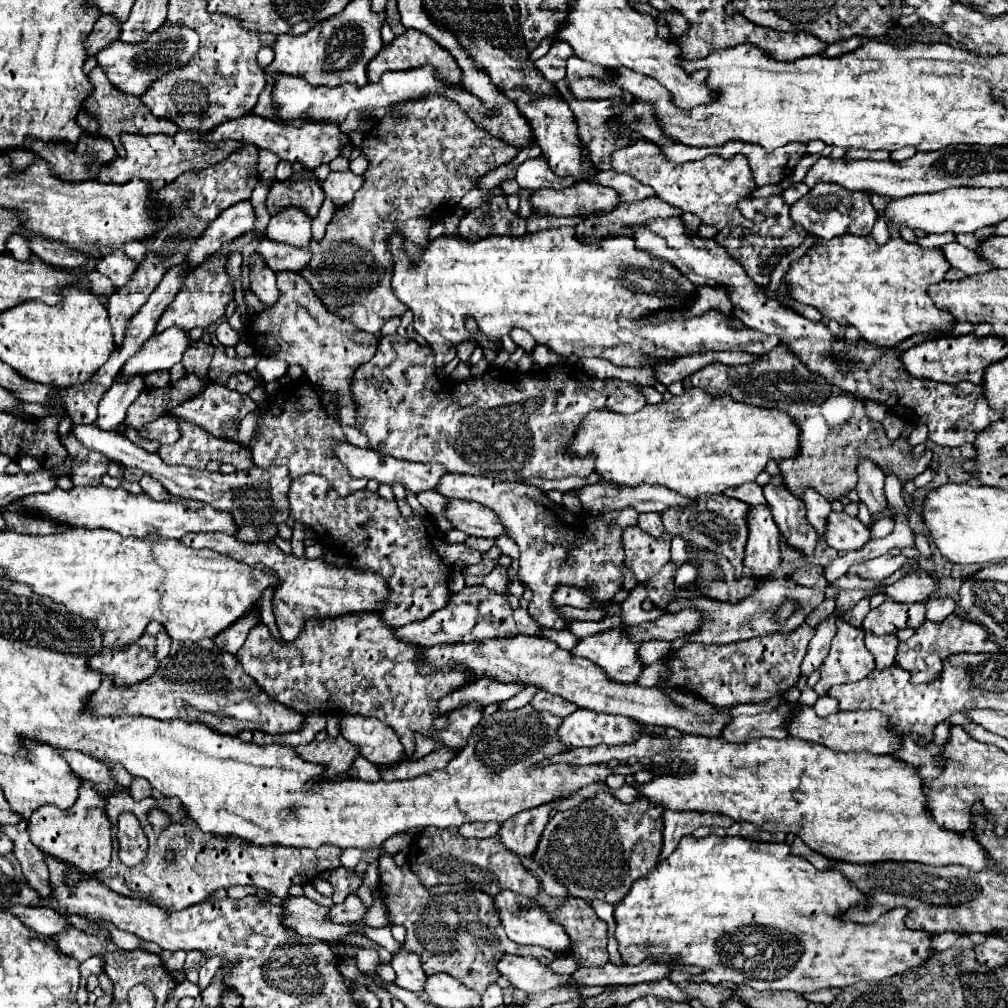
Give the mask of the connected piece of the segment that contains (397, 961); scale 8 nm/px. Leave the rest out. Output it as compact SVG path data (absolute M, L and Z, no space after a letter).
M400 949L392 955L392 969L396 971L396 985L408 989L408 991L422 991L426 973L420 965L420 957L414 953L408 953L406 949Z

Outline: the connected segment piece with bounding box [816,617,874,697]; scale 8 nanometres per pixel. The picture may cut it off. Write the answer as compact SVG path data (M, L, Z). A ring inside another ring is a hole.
M844 617L836 619L836 635L832 639L832 647L828 657L824 659L822 667L820 667L820 675L822 679L816 685L816 693L822 697L826 695L826 691L832 685L838 683L848 683L848 681L860 681L864 679L870 671L874 669L874 657L872 653L864 647L864 635L860 635L860 627L852 627Z

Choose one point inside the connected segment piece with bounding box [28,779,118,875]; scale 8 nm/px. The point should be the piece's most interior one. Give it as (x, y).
(82, 835)

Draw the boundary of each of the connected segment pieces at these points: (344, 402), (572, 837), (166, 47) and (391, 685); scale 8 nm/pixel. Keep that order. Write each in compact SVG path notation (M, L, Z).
M280 271L276 273L278 279L278 303L270 309L264 307L264 311L260 313L252 313L250 315L250 323L246 327L246 339L256 347L256 353L262 357L270 357L270 359L282 359L288 365L300 365L304 369L304 373L308 375L308 379L312 383L316 383L318 387L324 387L324 391L332 391L338 395L338 415L340 421L344 425L354 425L354 401L350 391L350 377L354 373L354 369L366 361L372 359L372 355L376 353L376 345L378 345L378 337L366 331L360 331L354 323L340 319L340 315L330 313L324 303L320 303L320 299L316 299L316 293L312 291L312 287L308 287L308 281L298 273L298 271Z
M598 793L574 809L556 813L548 821L532 859L560 881L570 897L600 899L616 905L630 885L658 863L662 813L662 807L650 805L642 797L634 803L622 803L610 793Z
M164 23L158 31L148 35L148 41L144 41L144 43L112 41L96 57L98 57L98 65L106 69L106 75L114 87L122 89L124 93L140 97L148 89L148 83L158 79L159 73L176 69L178 63L180 63L180 67L190 63L190 59L198 51L198 45L200 45L198 35L190 27L184 27L180 23Z
M362 613L338 615L336 619L308 619L292 643L276 639L264 623L258 623L250 629L236 657L270 699L304 715L314 711L342 711L346 715L376 717L396 731L408 755L414 751L414 731L460 749L482 719L482 705L470 703L448 713L448 729L444 733L434 731L432 719L438 717L436 703L440 695L466 685L466 673L460 667L448 667L446 671L426 667L418 663L416 651L418 647L394 639L392 629L376 613Z

